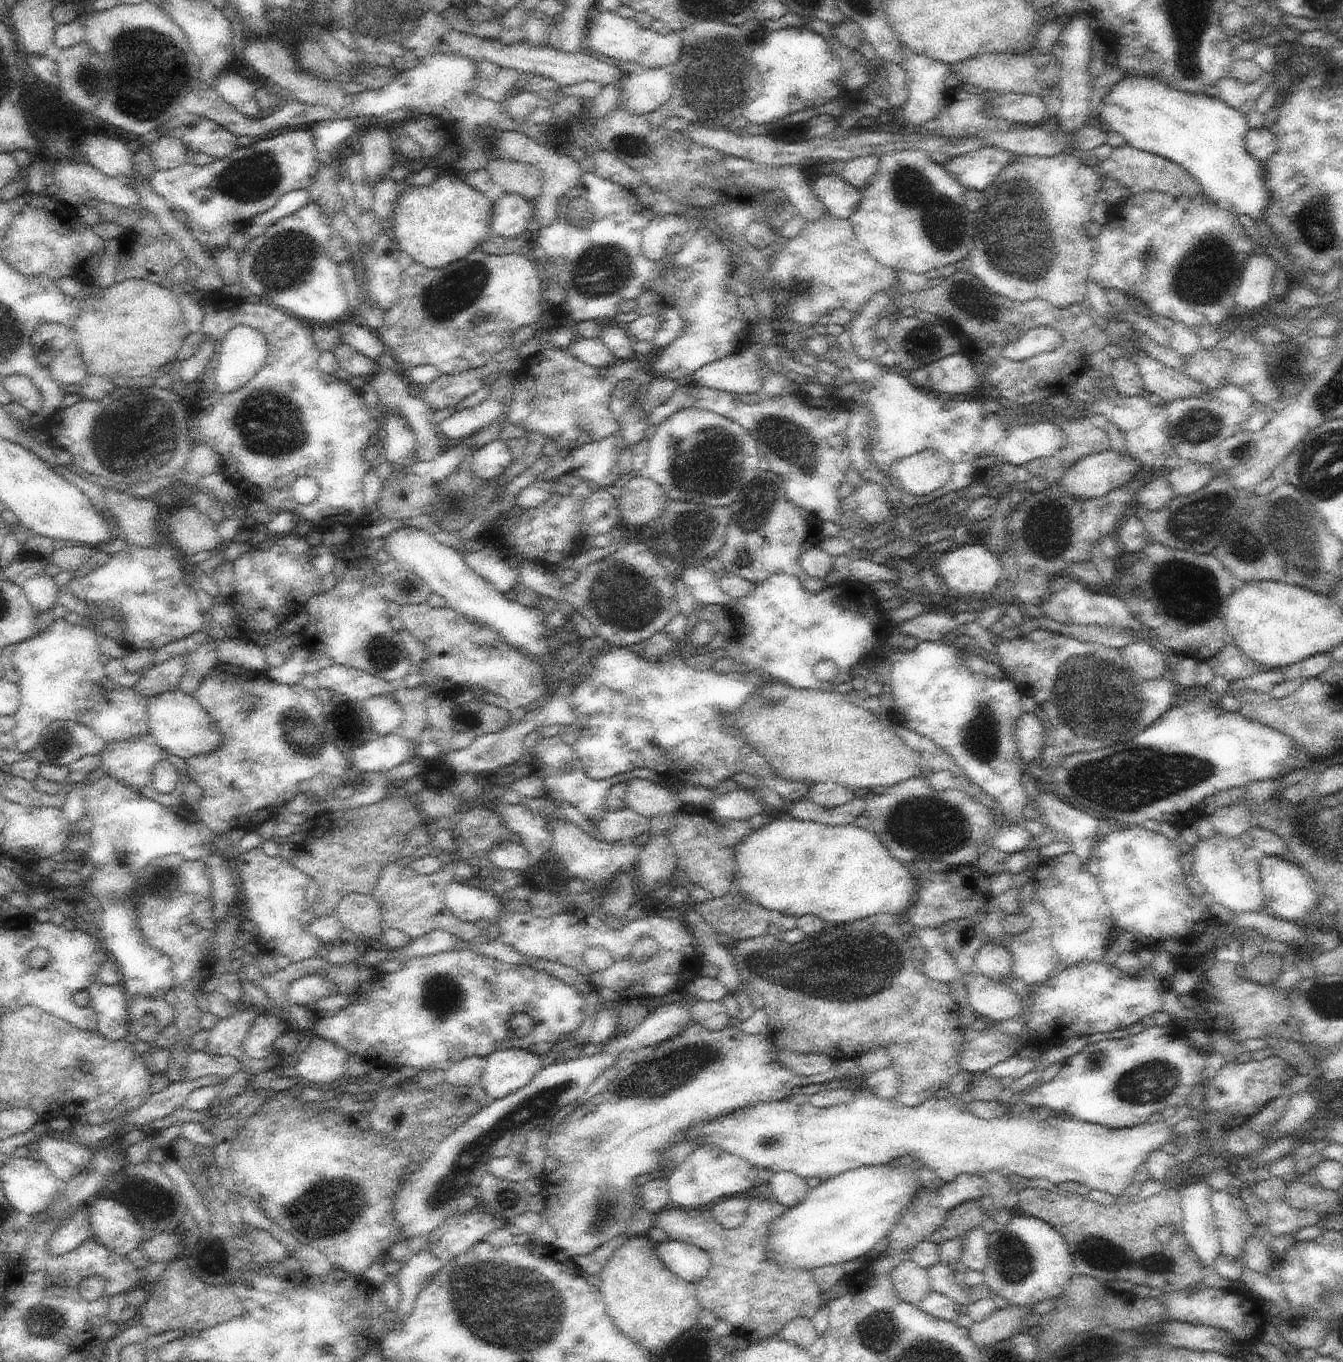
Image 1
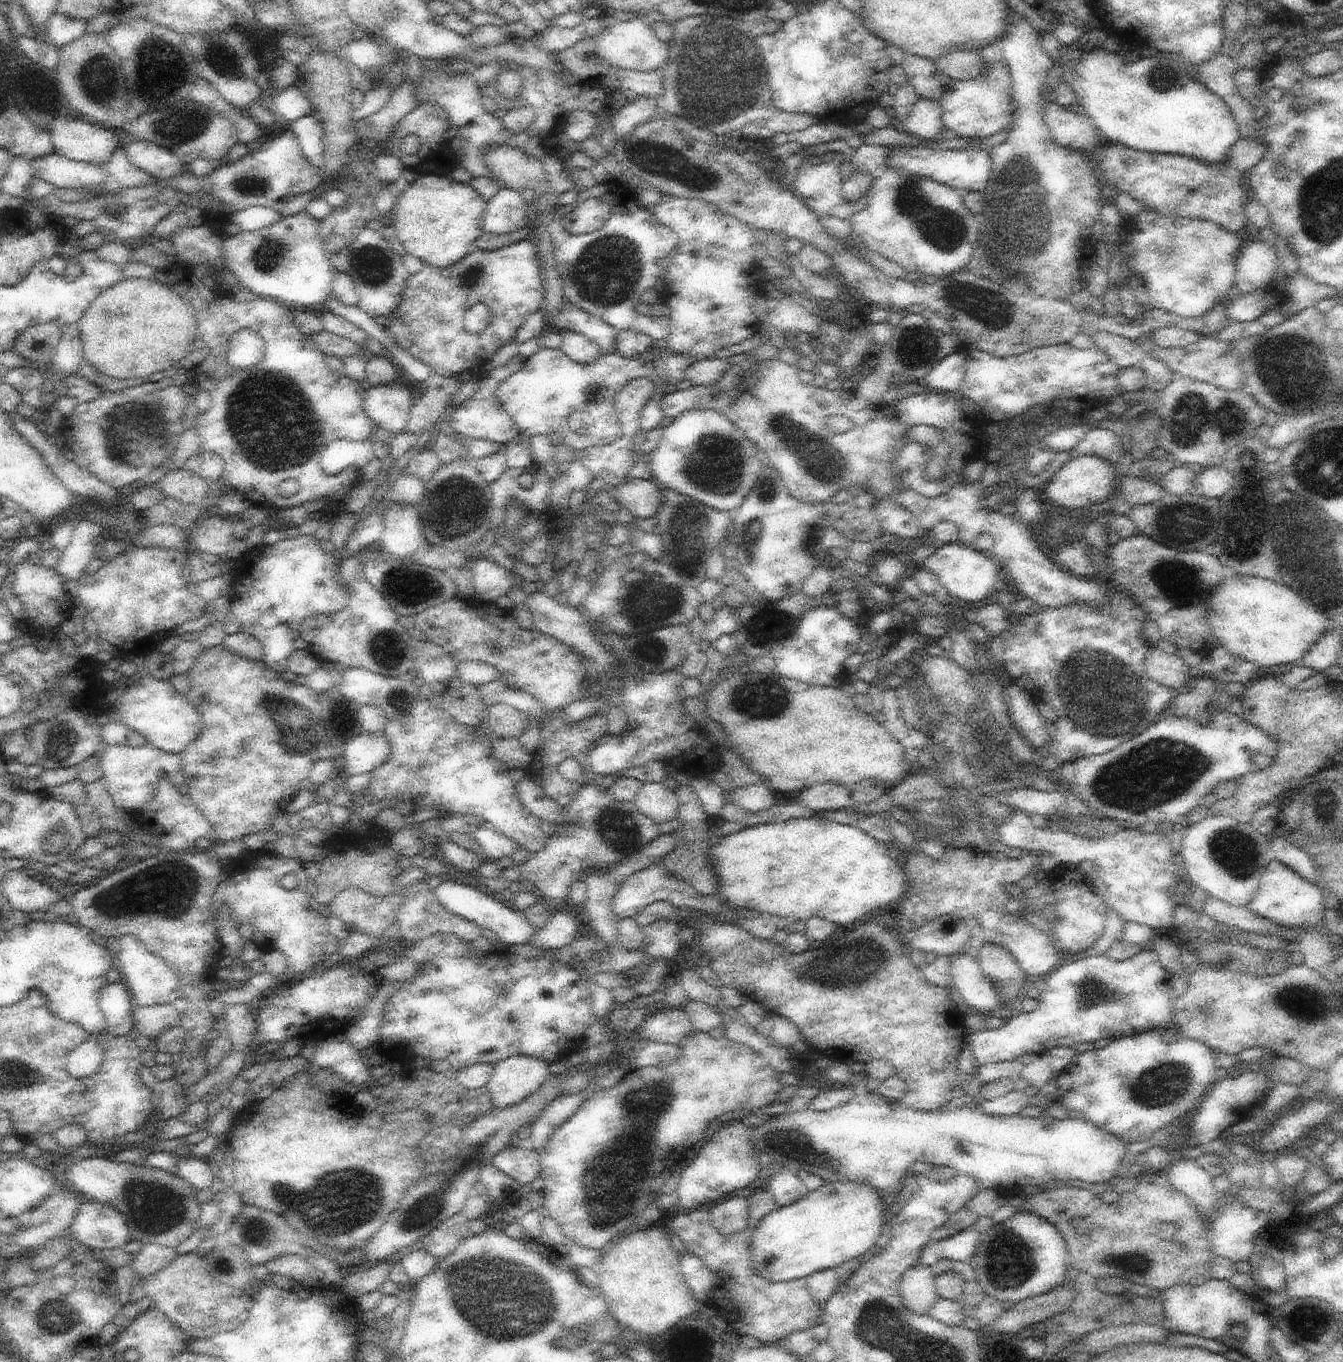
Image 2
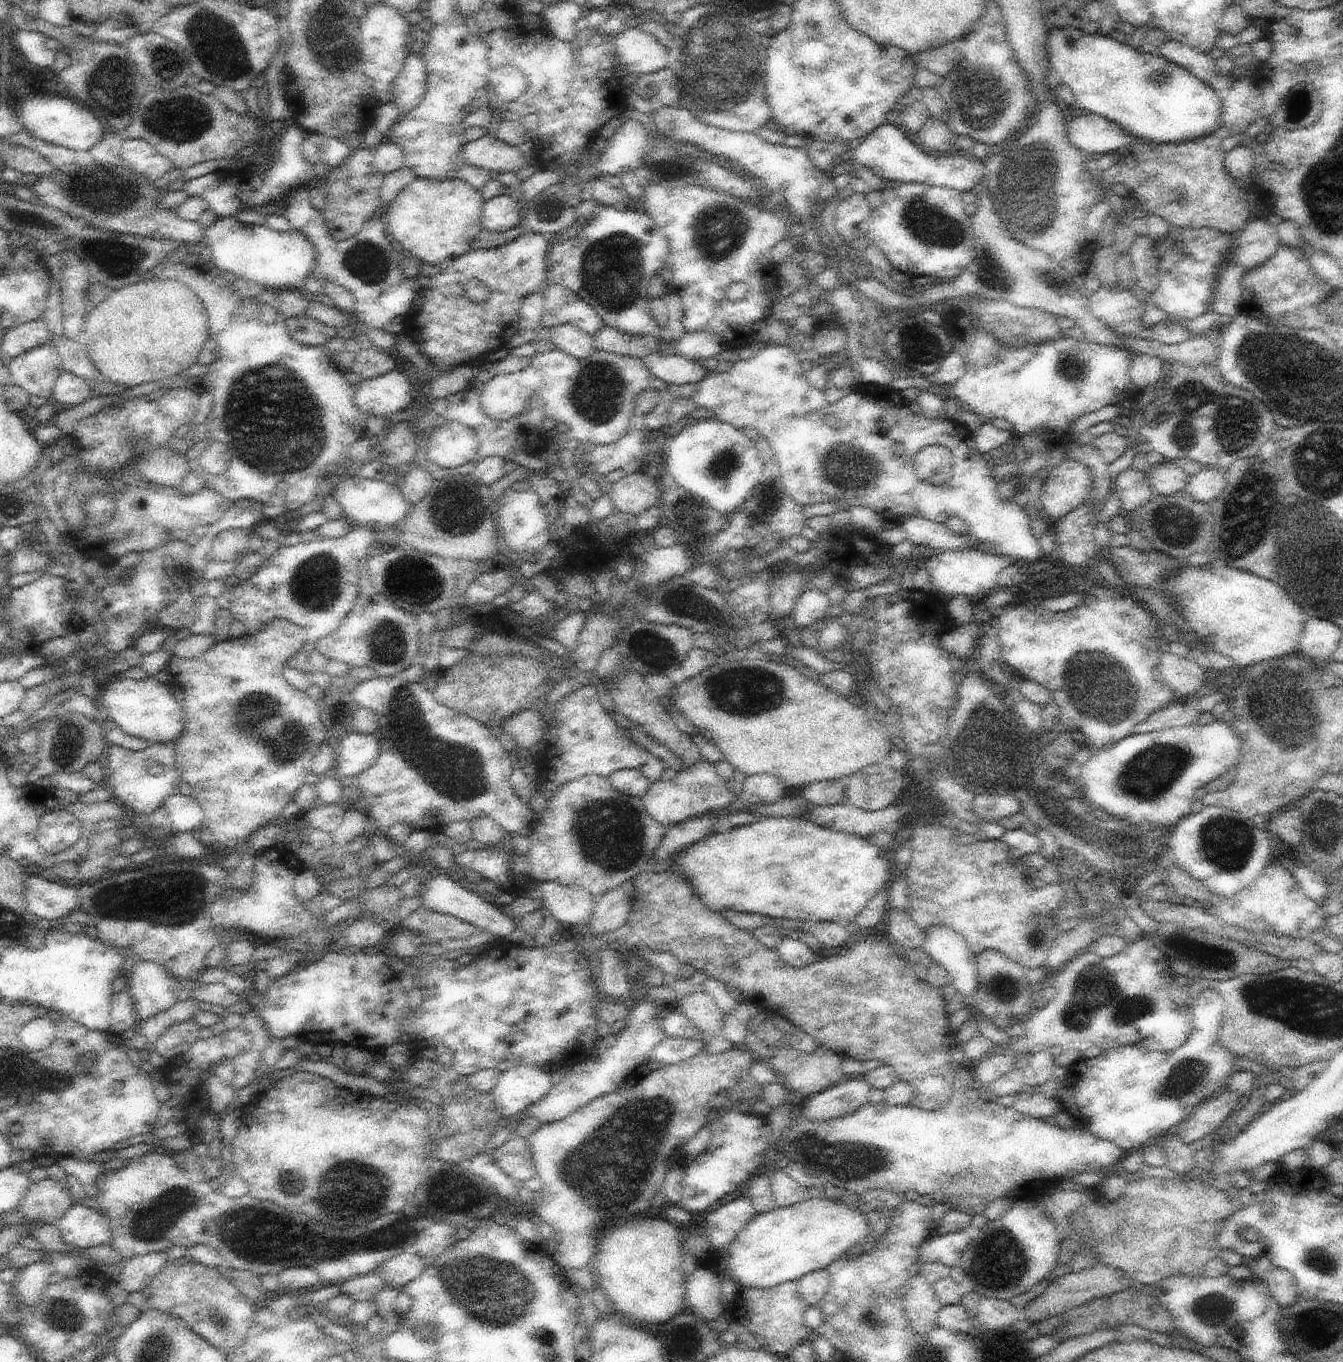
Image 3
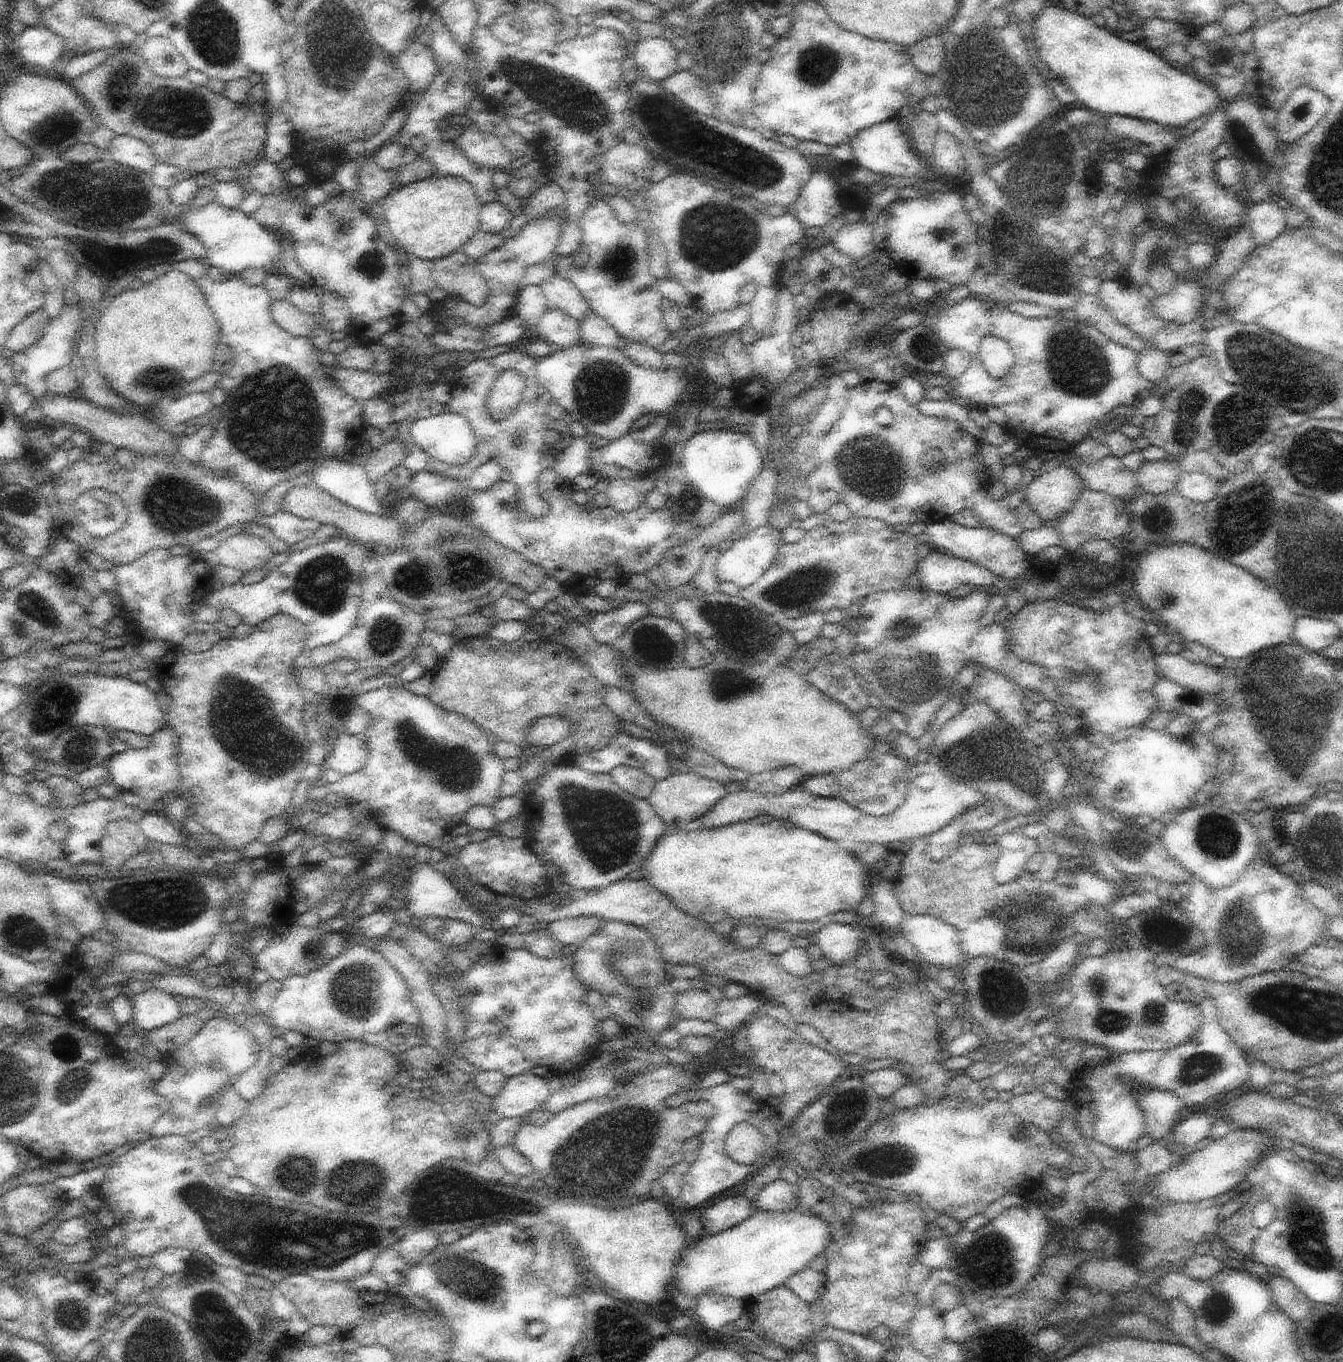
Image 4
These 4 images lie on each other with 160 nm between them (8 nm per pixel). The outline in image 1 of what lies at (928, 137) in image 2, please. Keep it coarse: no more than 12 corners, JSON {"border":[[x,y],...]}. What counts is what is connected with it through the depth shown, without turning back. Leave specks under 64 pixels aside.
{"border":[[902,42],[909,88],[903,117],[934,120],[948,92],[951,66]]}

